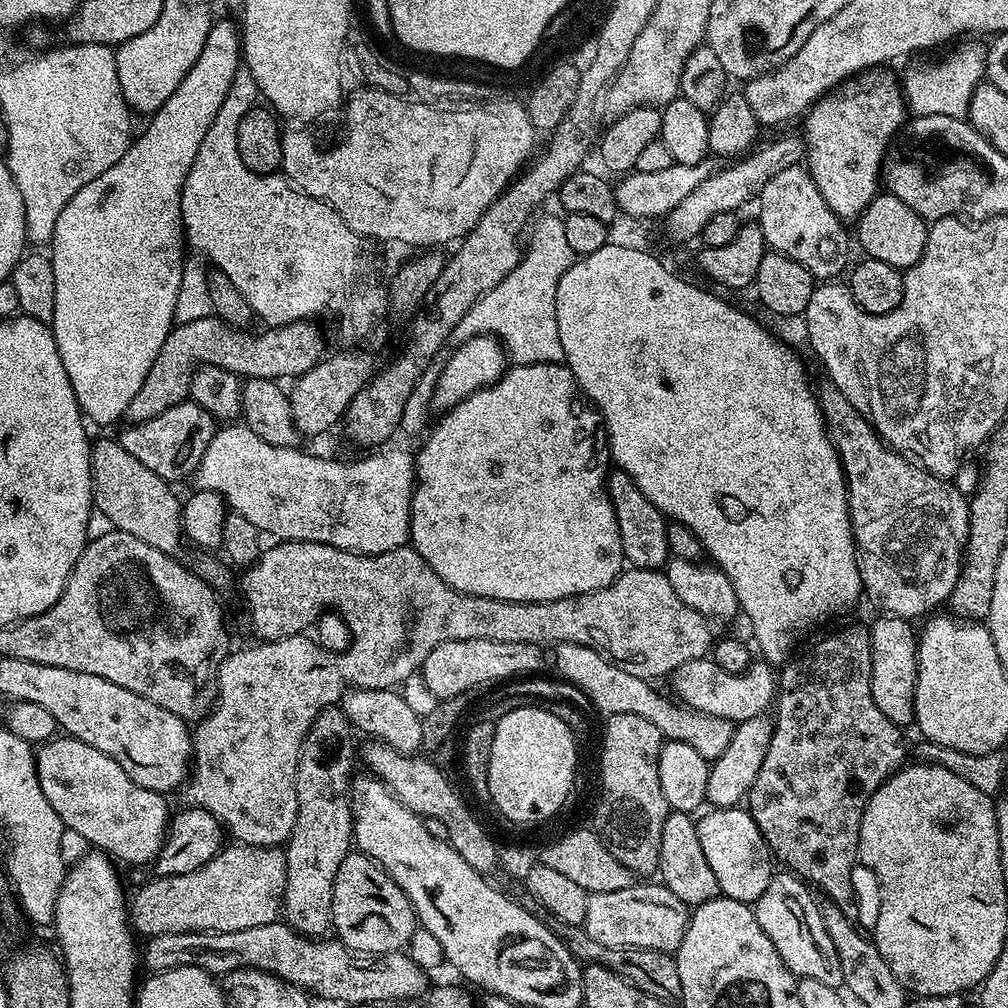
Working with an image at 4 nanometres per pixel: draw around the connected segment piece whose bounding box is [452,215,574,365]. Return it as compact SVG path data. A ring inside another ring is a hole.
M559 215L543 216L531 225L518 266L514 266L498 286L479 296L474 306L466 310L462 322L454 326L453 341L495 338L504 345L505 353L513 365L559 364L563 361L562 338L558 338L556 299L558 282L571 266L574 254L566 238L563 219Z

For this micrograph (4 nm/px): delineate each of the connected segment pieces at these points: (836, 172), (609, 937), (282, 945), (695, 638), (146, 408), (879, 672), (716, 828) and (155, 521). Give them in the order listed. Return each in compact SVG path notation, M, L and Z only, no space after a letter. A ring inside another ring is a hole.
M888 70L865 71L859 80L860 84L854 85L845 96L833 95L829 104L813 107L802 120L808 173L822 198L826 198L826 206L845 222L859 221L866 206L878 195L888 147L906 117L901 85L898 80L896 84Z
M636 882L626 890L591 893L582 925L584 932L607 948L645 948L675 953L688 929L689 905L683 904L663 883L648 883L652 882Z
M273 922L271 924L263 924L262 926L250 926L250 930L230 930L229 932L197 932L195 930L190 932L179 932L178 934L158 934L157 936L147 937L142 944L142 964L149 969L149 973L155 974L158 972L165 972L166 970L174 970L182 966L190 966L193 964L195 968L201 968L203 972L210 972L213 974L223 974L226 972L233 972L239 968L257 968L263 972L274 974L278 978L282 978L287 984L293 984L299 988L304 989L305 992L311 994L313 997L321 996L324 1000L341 1000L344 1004L380 1004L383 1000L412 1000L415 996L423 997L429 991L430 980L429 973L422 971L414 962L414 958L408 955L407 951L401 950L398 952L383 952L380 956L365 954L362 952L352 952L348 949L348 945L341 944L339 939L331 938L313 938L304 936L300 932L296 932L287 923Z
M282 540L276 543L273 543L273 548L265 547L260 553L260 557L256 559L256 563L245 567L243 569L244 577L240 580L240 592L244 595L244 608L248 611L248 620L252 623L252 632L256 636L261 636L264 640L272 640L269 644L256 644L253 648L244 648L241 652L236 652L233 656L225 655L223 657L224 665L220 668L220 676L215 677L214 680L214 689L216 688L216 700L214 696L214 707L209 711L208 715L204 717L203 720L199 721L195 725L194 731L191 733L191 759L190 759L190 779L183 785L182 793L189 805L201 808L206 810L210 814L214 814L214 818L220 821L224 825L227 835L229 837L233 836L233 841L239 842L241 844L248 845L249 848L275 848L277 846L287 845L288 839L292 836L292 831L294 830L294 822L298 818L298 794L296 793L296 771L298 770L298 758L300 757L300 747L302 742L306 738L306 734L310 730L310 726L314 722L314 718L322 709L331 708L337 703L338 697L345 691L346 686L351 686L353 688L390 688L395 689L396 684L400 684L403 680L408 680L412 675L419 673L423 669L426 658L430 654L430 650L434 650L434 646L442 646L442 642L458 642L459 640L493 640L494 642L514 642L515 644L535 644L537 646L545 646L544 644L549 644L549 646L555 646L557 644L577 644L578 646L586 646L590 650L600 653L601 656L605 656L610 663L616 664L618 670L626 670L626 674L634 674L634 678L642 678L643 680L649 682L656 682L656 679L659 676L664 676L664 678L671 677L672 673L676 671L677 668L680 668L686 662L694 662L695 660L703 660L705 657L711 653L714 647L714 635L712 636L713 625L710 623L709 617L698 614L698 610L694 610L690 606L686 606L682 602L682 598L678 598L678 594L674 594L674 586L670 586L667 575L663 571L657 570L655 568L633 568L629 567L627 570L621 571L620 575L617 576L616 581L610 586L606 586L602 590L594 590L593 592L587 592L586 594L578 594L577 596L571 596L570 598L558 598L557 600L551 600L550 602L534 602L533 604L519 604L518 602L506 602L505 600L495 600L494 598L482 598L481 596L471 596L470 594L462 594L458 590L454 590L450 586L446 586L446 582L442 582L442 578L438 578L438 574L434 574L434 570L430 570L428 565L423 558L417 554L416 549L411 546L405 546L402 548L395 548L389 552L383 552L377 556L361 556L359 554L346 554L340 548L326 548L322 547L318 542L306 542L305 540ZM326 610L331 610L335 615L342 617L346 622L346 626L350 626L350 634L352 635L352 646L348 649L347 652L328 652L326 649L320 647L316 643L315 639L311 635L308 636L292 636L295 632L300 632L303 628L311 629L315 625L316 621L320 619L321 616L325 615Z
M215 315L198 318L198 322L176 324L166 342L162 342L162 350L158 350L158 358L154 358L154 366L150 366L150 374L146 374L146 382L142 382L138 394L130 398L127 419L130 418L132 424L141 424L150 418L158 418L158 414L170 410L170 406L185 403L190 396L192 374L201 366L221 368L241 378L277 382L283 381L283 376L297 378L306 374L326 356L324 336L316 324L319 323L311 319L299 320L269 327L261 336L251 336L248 330L237 330Z
M887 614L877 615L877 620L870 624L870 631L872 634L872 700L878 706L878 710L882 710L882 714L886 714L886 718L890 718L890 722L901 726L911 725L916 715L916 650L918 647L918 632L914 627L912 629L913 621L903 616L889 616Z
M747 807L712 808L704 814L704 817L696 820L698 842L706 854L710 870L714 870L714 878L718 878L721 893L731 900L755 905L774 875L774 856L768 841L760 833L760 828Z
M102 438L92 444L91 478L93 507L108 518L110 524L117 530L141 538L155 549L168 555L175 555L182 544L183 537L183 505L180 498L174 494L173 488L166 480L152 470L147 469L129 451L126 451L117 439Z

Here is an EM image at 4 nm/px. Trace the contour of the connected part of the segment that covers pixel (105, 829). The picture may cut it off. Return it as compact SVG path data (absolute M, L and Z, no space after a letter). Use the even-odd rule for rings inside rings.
M69 735L41 743L34 755L38 786L65 828L78 830L89 846L121 865L155 861L170 823L167 799L161 793L138 786L114 758Z

